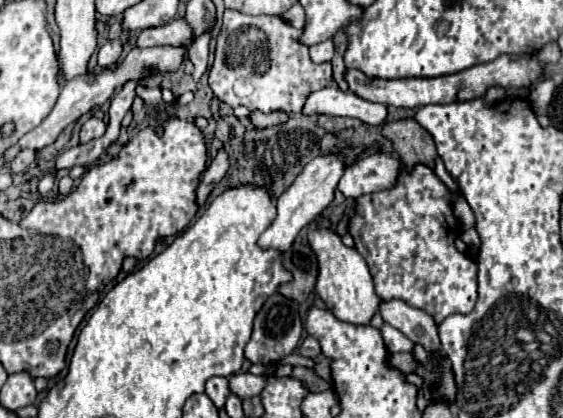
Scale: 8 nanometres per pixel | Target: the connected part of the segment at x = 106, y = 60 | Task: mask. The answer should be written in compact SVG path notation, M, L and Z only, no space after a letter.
M108 40L98 52L98 64L102 68L110 68L116 64L120 54L122 54L122 42L120 40Z

